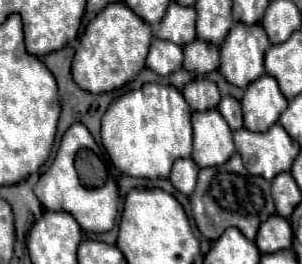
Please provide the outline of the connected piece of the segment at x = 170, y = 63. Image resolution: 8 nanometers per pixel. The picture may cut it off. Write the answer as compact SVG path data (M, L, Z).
M152 39L150 53L146 57L146 67L162 77L170 75L172 71L182 67L182 47L172 41Z

